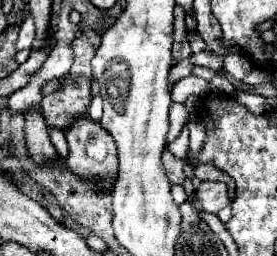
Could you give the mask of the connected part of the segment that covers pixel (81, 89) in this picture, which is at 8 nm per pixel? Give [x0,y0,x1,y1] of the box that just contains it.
[41,76,91,130]

